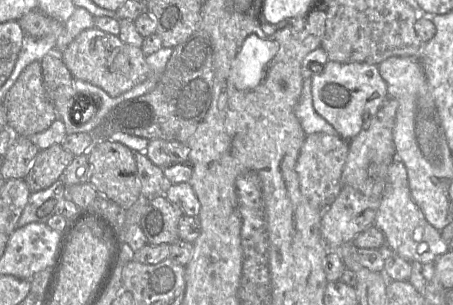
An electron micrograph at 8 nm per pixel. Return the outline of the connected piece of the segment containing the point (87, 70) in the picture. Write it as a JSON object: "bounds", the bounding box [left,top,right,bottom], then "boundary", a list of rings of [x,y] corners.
{"bounds":[61,27,151,96],"boundary":[[[92,27],[80,32],[62,51],[61,59],[73,78],[102,88],[110,96],[119,96],[151,76],[147,56],[141,48],[126,44],[116,35]]]}

